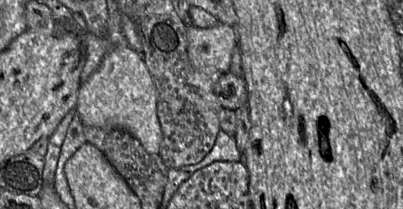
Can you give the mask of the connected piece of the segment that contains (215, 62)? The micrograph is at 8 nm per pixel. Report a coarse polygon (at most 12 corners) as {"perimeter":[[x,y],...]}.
{"perimeter":[[189,25],[188,57],[207,74],[229,72],[236,28]]}

